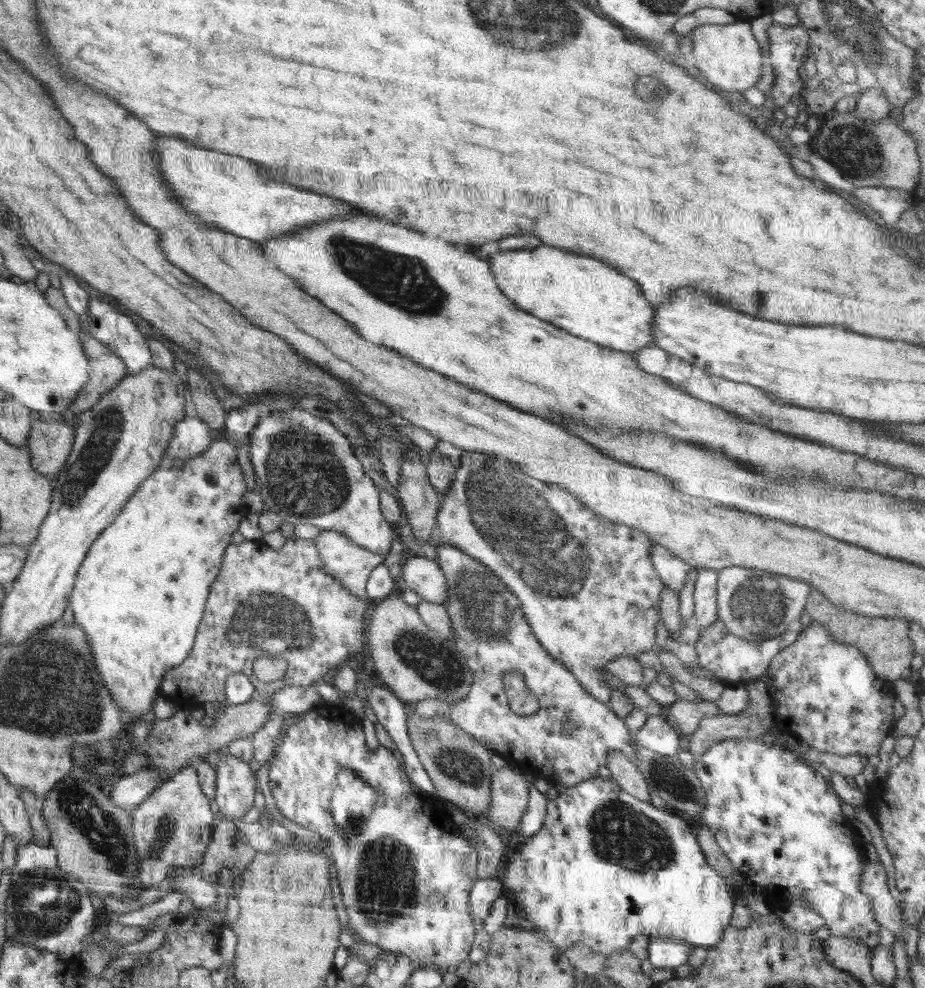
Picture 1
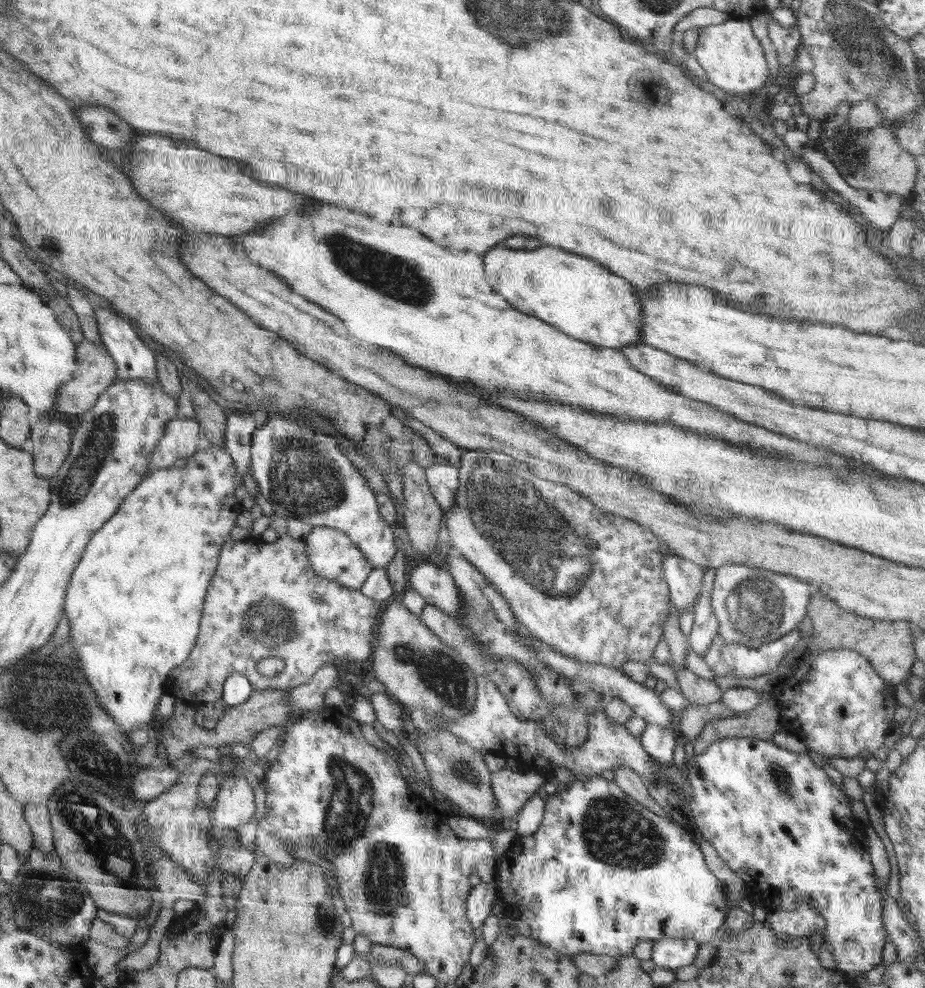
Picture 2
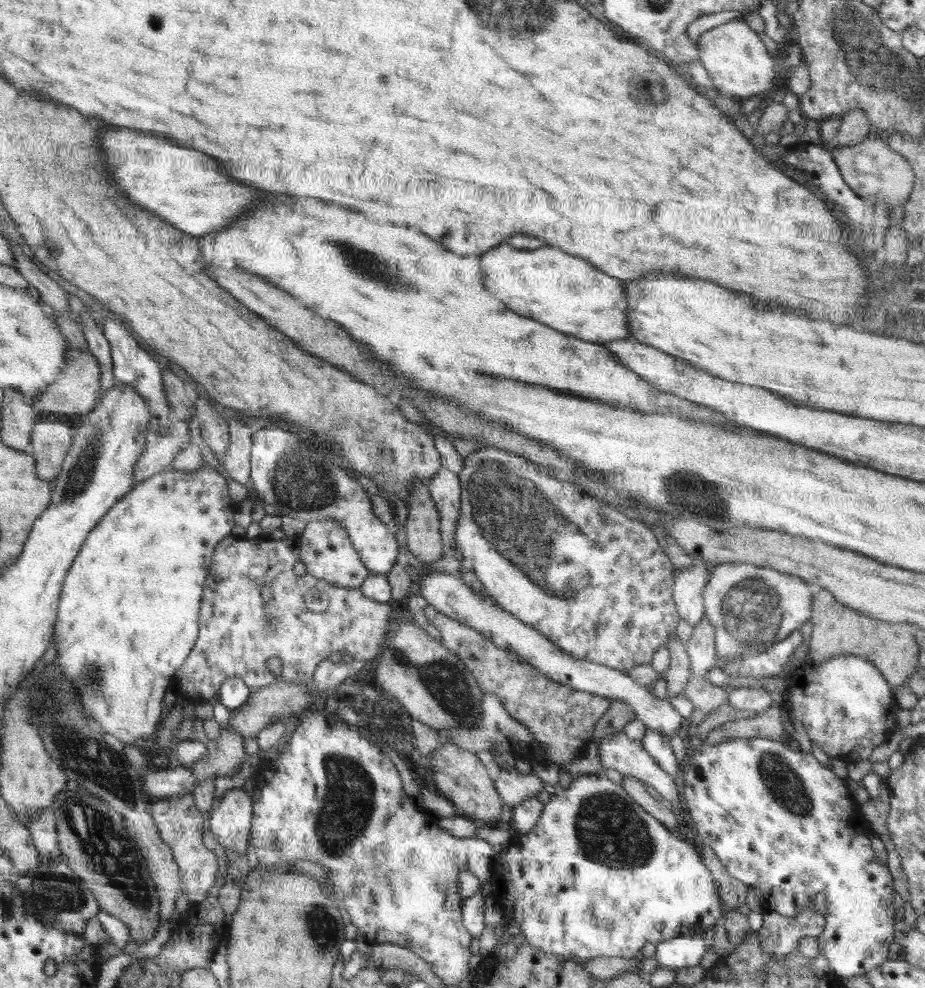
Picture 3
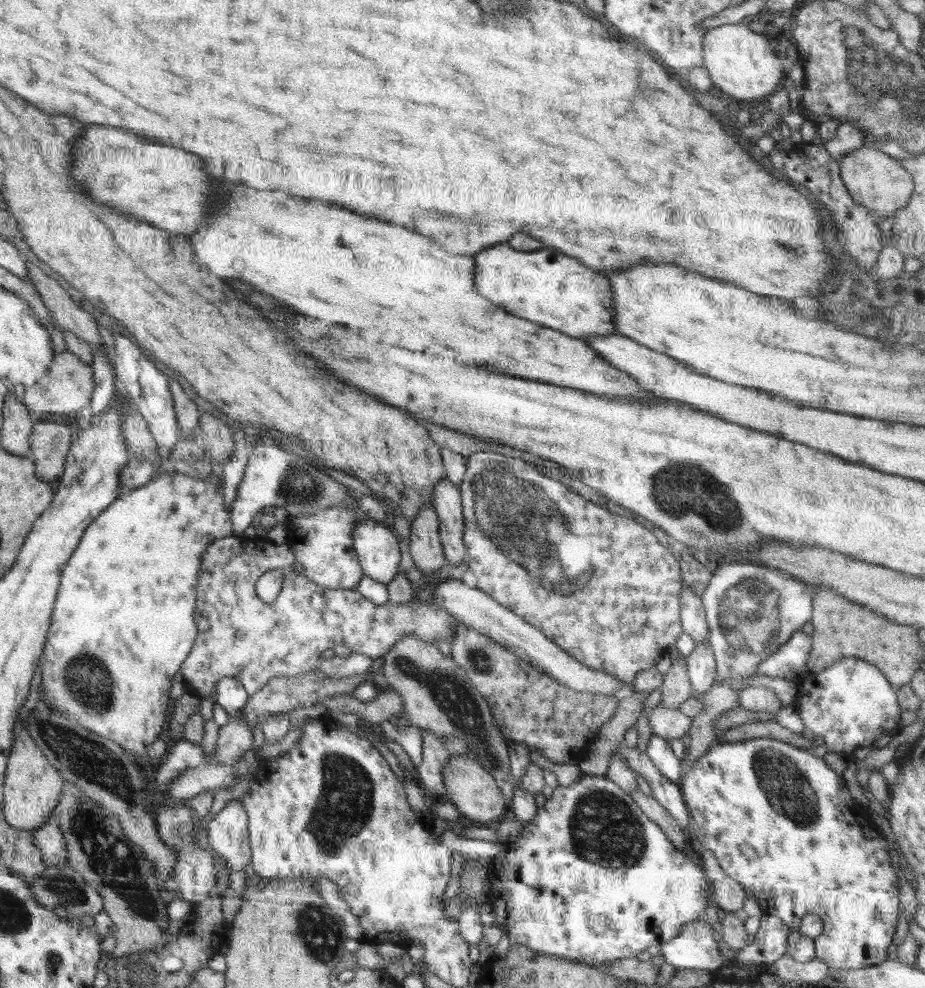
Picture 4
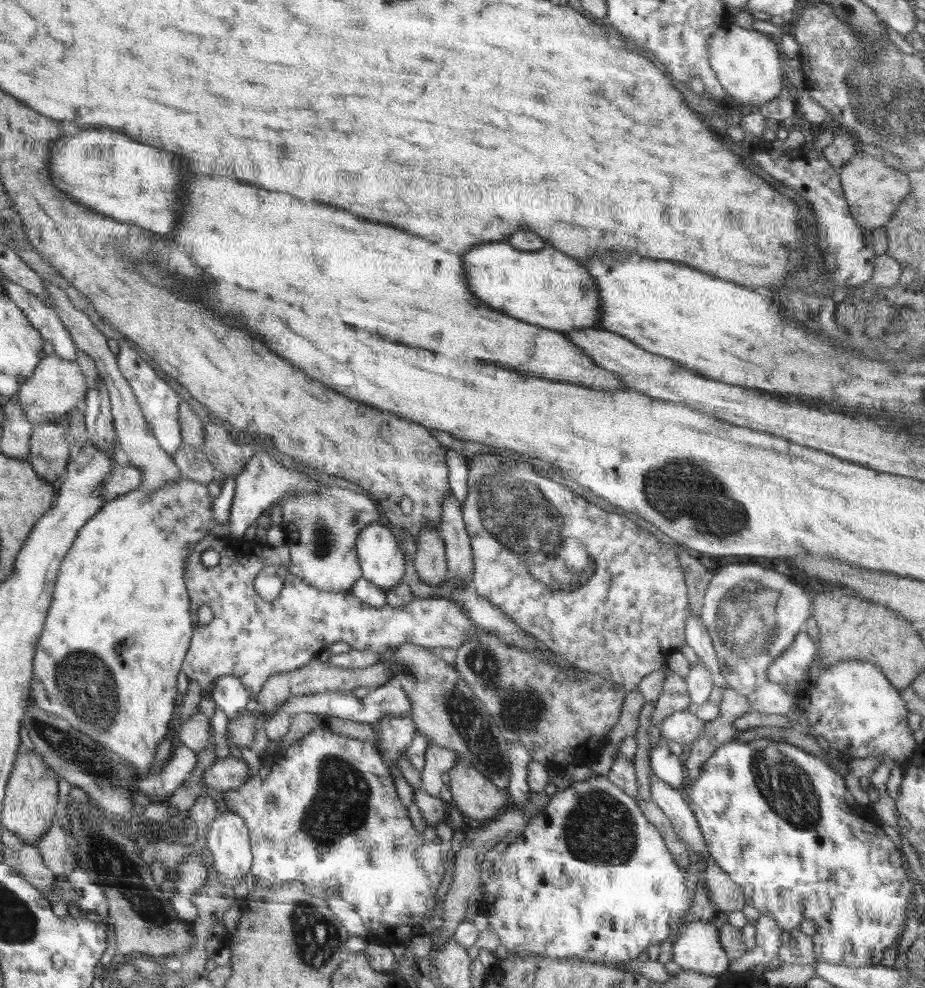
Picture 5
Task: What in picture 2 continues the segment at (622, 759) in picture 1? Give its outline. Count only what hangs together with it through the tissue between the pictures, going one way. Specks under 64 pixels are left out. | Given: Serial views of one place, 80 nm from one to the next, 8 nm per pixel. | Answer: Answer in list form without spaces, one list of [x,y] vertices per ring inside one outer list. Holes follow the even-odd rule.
[[[618,767],[613,770],[615,783],[634,800],[643,803],[646,808],[659,815],[670,819],[667,807],[659,806],[647,791],[644,778],[642,778],[632,767]]]

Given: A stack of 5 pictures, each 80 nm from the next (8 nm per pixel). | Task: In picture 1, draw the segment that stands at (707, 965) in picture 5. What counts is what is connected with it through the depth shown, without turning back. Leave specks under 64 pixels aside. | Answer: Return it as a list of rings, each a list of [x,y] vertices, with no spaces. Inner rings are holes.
[[[650,938],[648,962],[653,968],[677,967],[686,964],[694,946],[675,939]]]

